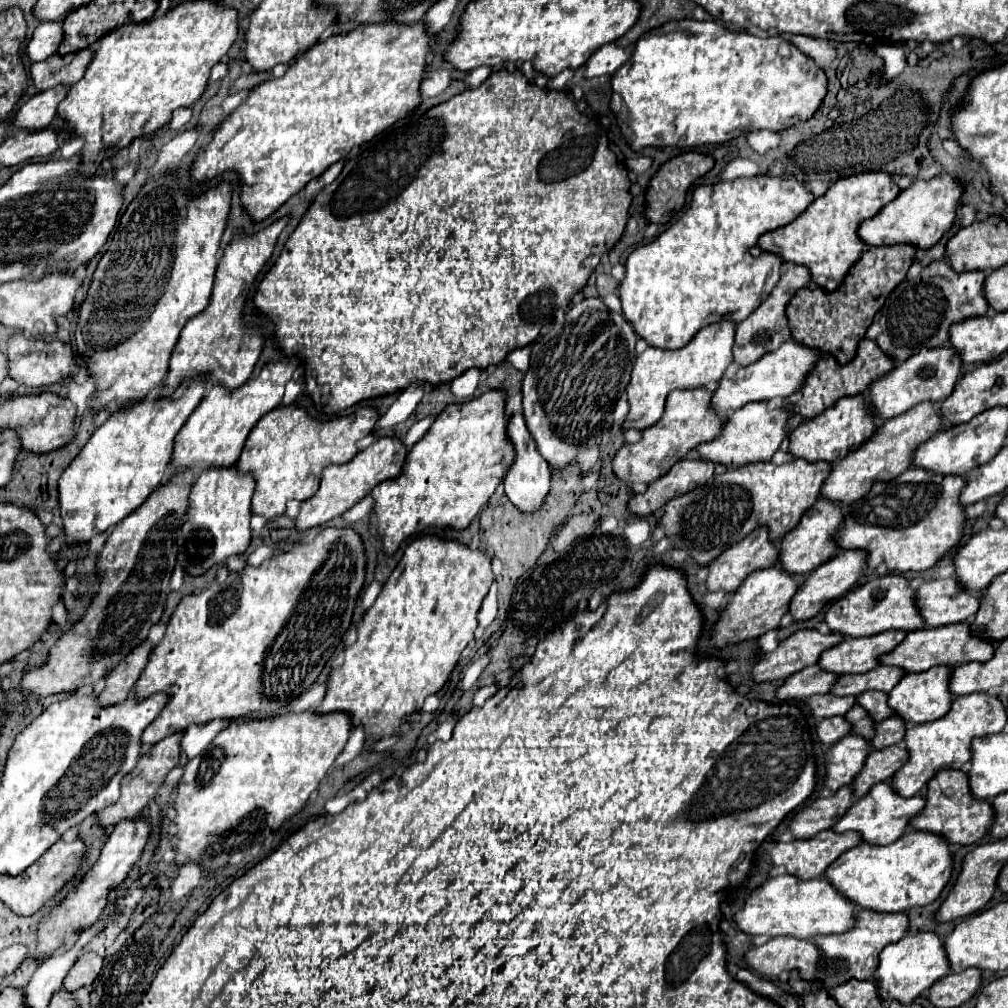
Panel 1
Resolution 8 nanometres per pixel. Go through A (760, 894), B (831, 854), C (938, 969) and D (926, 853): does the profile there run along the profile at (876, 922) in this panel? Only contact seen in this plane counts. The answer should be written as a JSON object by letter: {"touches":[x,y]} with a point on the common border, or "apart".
{"A":{"touches":[841,932]},"B":"apart","C":{"touches":[883,950]},"D":{"touches":[879,913]}}

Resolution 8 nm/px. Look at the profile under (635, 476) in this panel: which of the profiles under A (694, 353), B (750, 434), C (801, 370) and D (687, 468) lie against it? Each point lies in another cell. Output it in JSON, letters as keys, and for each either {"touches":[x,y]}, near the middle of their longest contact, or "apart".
{"A":{"touches":[666,399]},"B":{"touches":[710,439]},"C":{"touches":[712,406]},"D":{"touches":[660,477]}}

